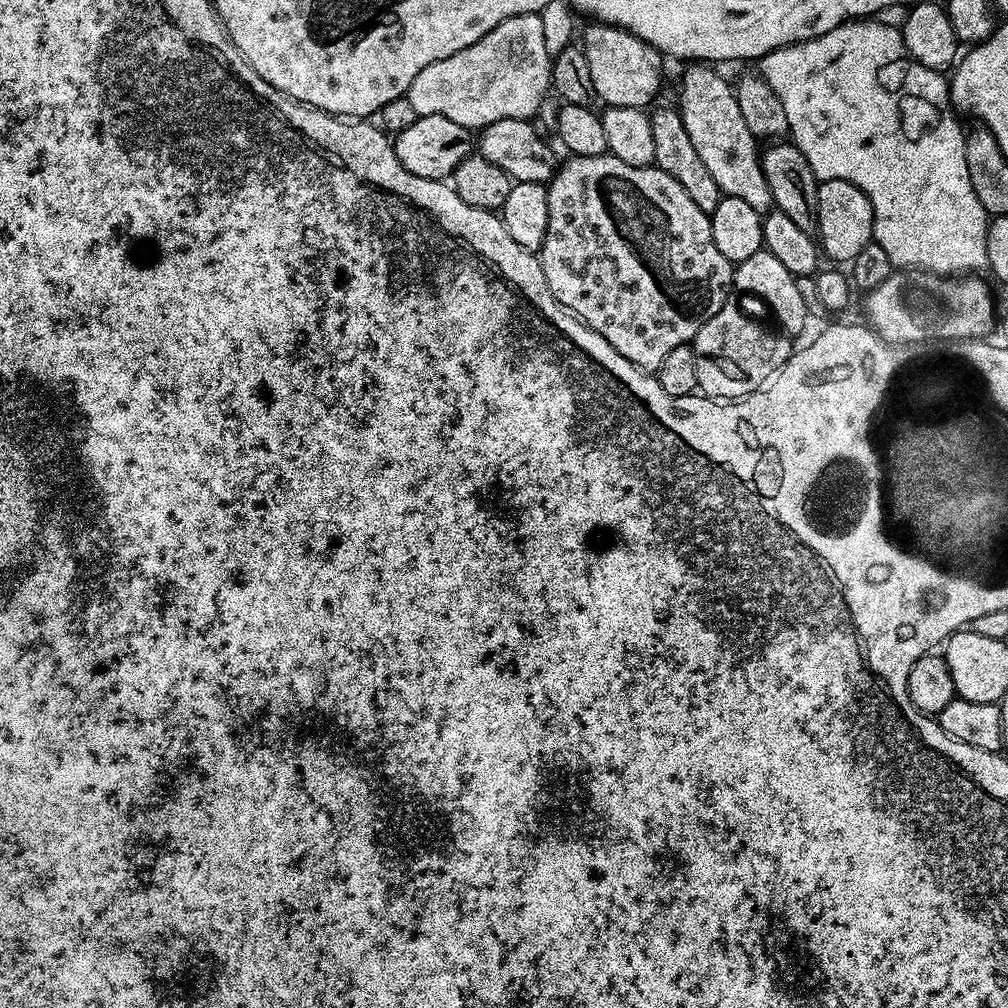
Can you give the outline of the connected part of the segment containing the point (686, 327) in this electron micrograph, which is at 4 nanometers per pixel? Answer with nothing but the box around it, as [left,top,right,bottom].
[538,154,734,370]

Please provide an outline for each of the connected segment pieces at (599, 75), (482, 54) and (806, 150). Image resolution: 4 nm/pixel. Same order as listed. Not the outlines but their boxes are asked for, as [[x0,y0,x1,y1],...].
[[582,23,665,109],[407,12,552,130],[758,18,988,277]]

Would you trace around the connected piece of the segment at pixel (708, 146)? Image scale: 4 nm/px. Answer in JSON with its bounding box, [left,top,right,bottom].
[678,62,773,214]

